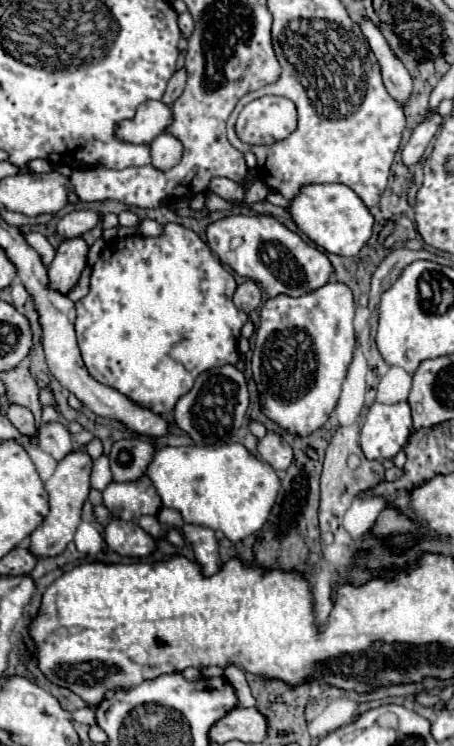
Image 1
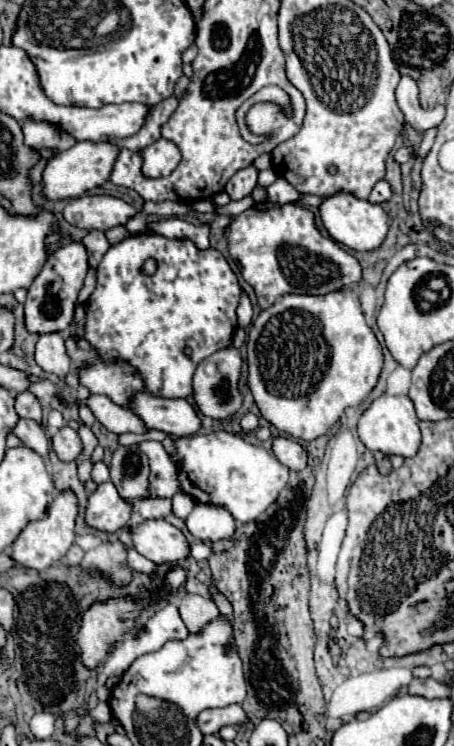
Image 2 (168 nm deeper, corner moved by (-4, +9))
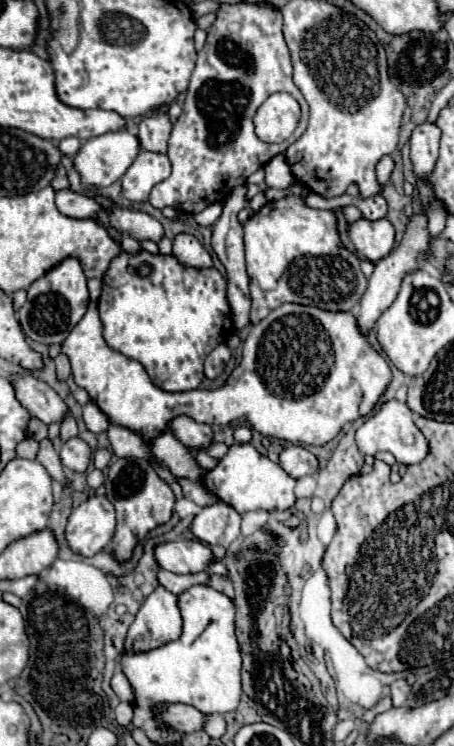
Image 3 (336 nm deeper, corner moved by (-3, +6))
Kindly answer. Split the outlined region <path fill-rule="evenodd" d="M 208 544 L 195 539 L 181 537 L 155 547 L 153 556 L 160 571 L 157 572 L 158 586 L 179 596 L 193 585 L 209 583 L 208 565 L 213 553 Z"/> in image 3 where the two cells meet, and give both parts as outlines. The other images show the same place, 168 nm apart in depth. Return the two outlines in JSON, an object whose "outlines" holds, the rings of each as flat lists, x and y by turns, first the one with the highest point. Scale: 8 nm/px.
{"outlines":[[[181,537,155,547,153,556,160,569,171,573,189,574,208,570,213,553,208,544,195,539]],[[165,569,157,572,158,586,168,589,171,593,179,596,186,589,190,589,193,585,209,583,210,572,202,571,199,573,178,574,171,573]]]}

